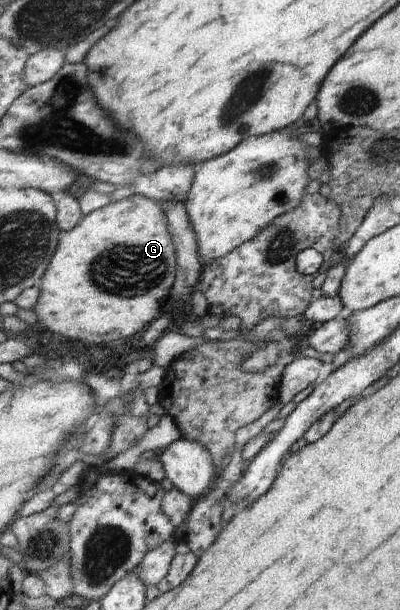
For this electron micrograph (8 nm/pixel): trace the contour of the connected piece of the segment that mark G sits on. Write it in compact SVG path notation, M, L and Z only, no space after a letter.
M135 193L129 198L124 198L117 202L109 202L108 205L94 210L86 215L74 229L63 233L55 257L52 258L47 273L41 279L39 302L36 309L32 311L37 314L38 322L46 329L47 334L58 333L70 340L98 341L100 343L102 340L108 341L112 338L134 337L136 333L145 331L150 323L161 316L160 308L171 297L178 269L176 246L169 230L168 218L163 203L150 199L144 194Z

